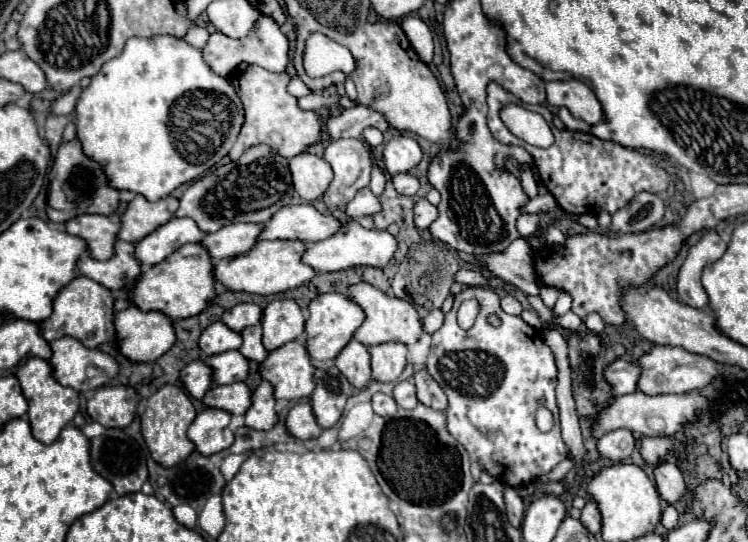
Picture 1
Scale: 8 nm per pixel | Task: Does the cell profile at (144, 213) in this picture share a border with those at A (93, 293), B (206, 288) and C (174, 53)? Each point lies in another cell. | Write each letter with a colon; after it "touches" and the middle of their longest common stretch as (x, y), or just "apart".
A: apart
B: apart
C: touches (152, 201)

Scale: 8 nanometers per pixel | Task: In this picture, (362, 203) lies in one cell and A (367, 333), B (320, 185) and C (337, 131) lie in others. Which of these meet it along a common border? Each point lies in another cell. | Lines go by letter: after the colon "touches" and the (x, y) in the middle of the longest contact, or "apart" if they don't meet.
A: apart
B: apart
C: apart

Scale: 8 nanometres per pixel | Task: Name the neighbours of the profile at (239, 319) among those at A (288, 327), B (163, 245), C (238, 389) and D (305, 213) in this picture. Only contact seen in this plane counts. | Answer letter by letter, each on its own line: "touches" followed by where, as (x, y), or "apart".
A: touches (260, 316)
B: apart
C: apart
D: apart

